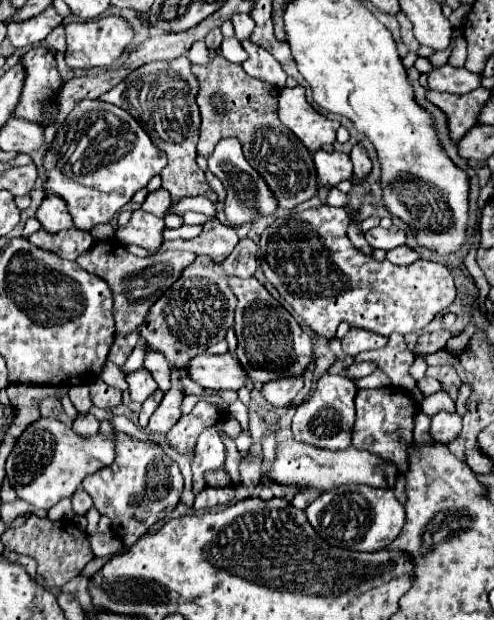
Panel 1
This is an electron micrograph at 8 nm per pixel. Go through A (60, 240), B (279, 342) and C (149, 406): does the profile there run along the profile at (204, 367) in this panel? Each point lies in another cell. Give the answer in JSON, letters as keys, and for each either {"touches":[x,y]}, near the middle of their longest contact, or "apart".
{"A":"apart","B":{"touches":[243,367]},"C":"apart"}

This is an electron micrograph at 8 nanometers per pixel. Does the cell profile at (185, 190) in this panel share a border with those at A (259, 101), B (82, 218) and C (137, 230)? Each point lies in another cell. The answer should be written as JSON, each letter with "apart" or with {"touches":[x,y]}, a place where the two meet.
{"A":{"touches":[198,107]},"B":{"touches":[142,127]},"C":"apart"}

